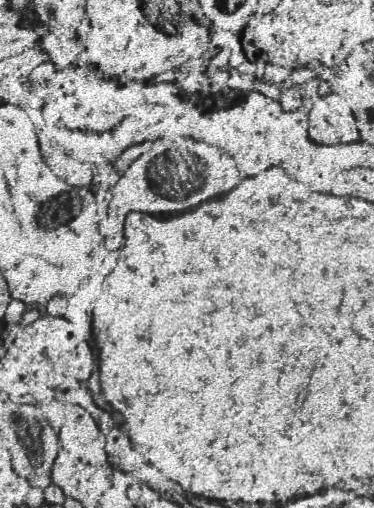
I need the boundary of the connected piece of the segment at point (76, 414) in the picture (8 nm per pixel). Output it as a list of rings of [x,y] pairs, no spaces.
[[[66,404],[64,406],[64,422],[56,430],[62,450],[80,458],[92,466],[104,466],[108,460],[106,454],[106,436],[98,428],[98,424],[82,412],[80,406]]]

